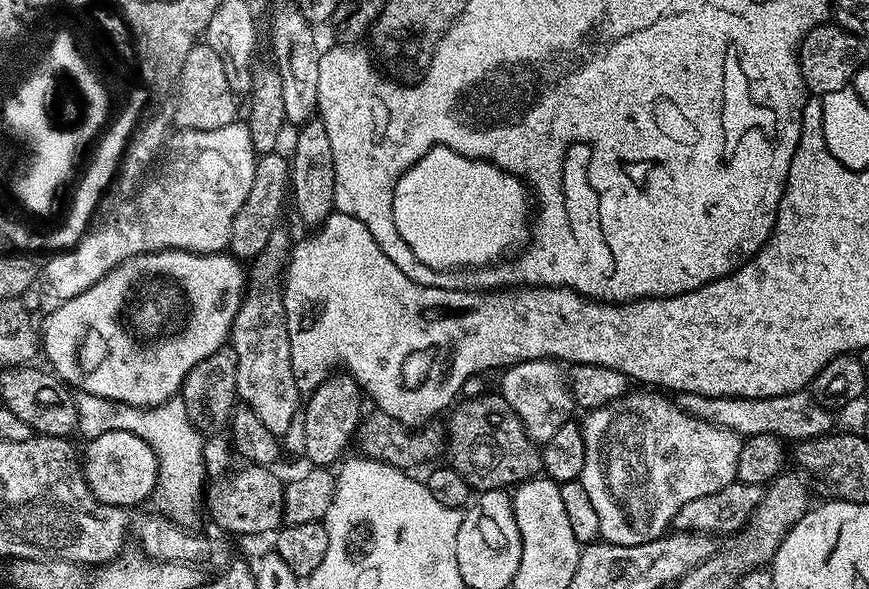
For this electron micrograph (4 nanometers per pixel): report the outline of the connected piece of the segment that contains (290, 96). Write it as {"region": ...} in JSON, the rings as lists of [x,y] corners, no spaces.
{"region":[[[295,6],[280,8],[272,16],[272,56],[277,74],[282,78],[284,118],[289,125],[299,126],[317,115],[318,62],[322,51],[312,33],[313,21]]]}

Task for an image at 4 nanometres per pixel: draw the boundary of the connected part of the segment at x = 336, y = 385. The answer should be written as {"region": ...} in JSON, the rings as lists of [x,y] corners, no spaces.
{"region":[[[333,374],[328,377],[326,382],[322,382],[322,386],[314,388],[302,408],[305,424],[303,455],[306,459],[308,458],[309,465],[328,468],[332,466],[332,463],[335,465],[345,455],[343,452],[347,450],[352,435],[355,437],[361,427],[360,400],[362,401],[360,388],[357,386],[356,380],[347,374]]]}

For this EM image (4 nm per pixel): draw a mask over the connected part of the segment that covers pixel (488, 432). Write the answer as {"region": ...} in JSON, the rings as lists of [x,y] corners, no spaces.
{"region":[[[499,394],[476,396],[459,404],[447,413],[446,456],[452,459],[450,467],[466,478],[469,488],[477,493],[495,488],[508,490],[541,475],[540,448],[526,434],[518,414],[510,410]]]}

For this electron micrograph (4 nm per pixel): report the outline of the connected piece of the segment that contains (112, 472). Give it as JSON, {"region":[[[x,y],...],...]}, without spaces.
{"region":[[[110,430],[87,441],[88,449],[82,452],[82,467],[84,477],[98,502],[106,502],[110,506],[135,509],[135,504],[143,502],[147,496],[151,497],[156,490],[156,455],[154,450],[138,434],[130,434],[126,430]]]}

